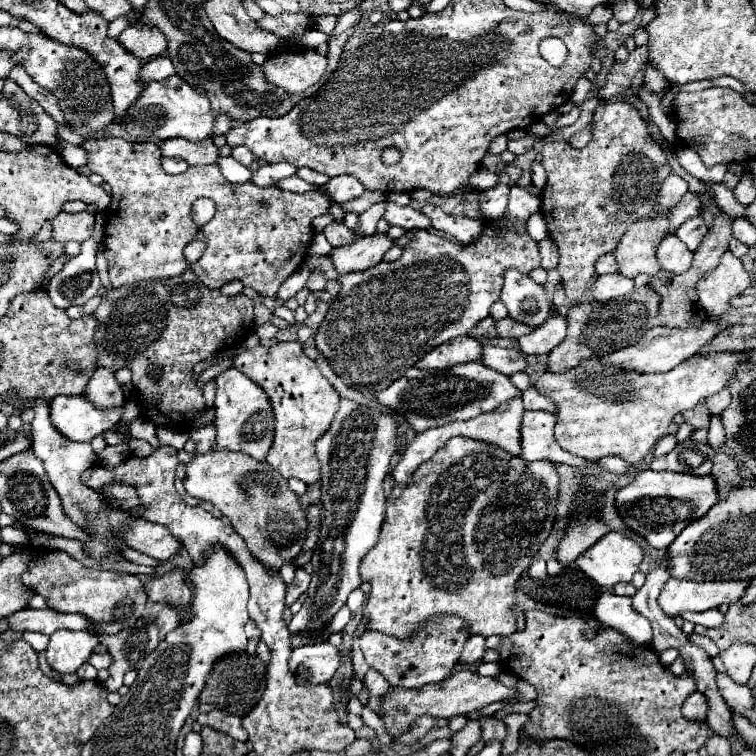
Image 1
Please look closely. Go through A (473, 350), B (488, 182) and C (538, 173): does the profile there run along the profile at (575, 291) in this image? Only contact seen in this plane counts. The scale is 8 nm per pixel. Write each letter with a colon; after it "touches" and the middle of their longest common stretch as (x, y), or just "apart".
A: apart
B: apart
C: touches (546, 174)

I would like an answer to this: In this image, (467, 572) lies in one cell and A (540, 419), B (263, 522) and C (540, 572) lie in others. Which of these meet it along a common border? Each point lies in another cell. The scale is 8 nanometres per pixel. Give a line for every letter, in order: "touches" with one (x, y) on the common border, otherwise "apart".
A: touches (534, 460)
B: apart
C: touches (530, 564)

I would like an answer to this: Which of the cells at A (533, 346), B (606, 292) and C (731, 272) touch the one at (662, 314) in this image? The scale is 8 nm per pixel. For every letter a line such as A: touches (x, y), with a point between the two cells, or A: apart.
A: touches (563, 337)
B: touches (615, 298)
C: touches (700, 278)

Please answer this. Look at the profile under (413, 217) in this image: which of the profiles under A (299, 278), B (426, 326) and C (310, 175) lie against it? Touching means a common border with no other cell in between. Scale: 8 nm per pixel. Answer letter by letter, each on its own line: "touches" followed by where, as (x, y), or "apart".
A: apart
B: touches (425, 229)
C: apart

